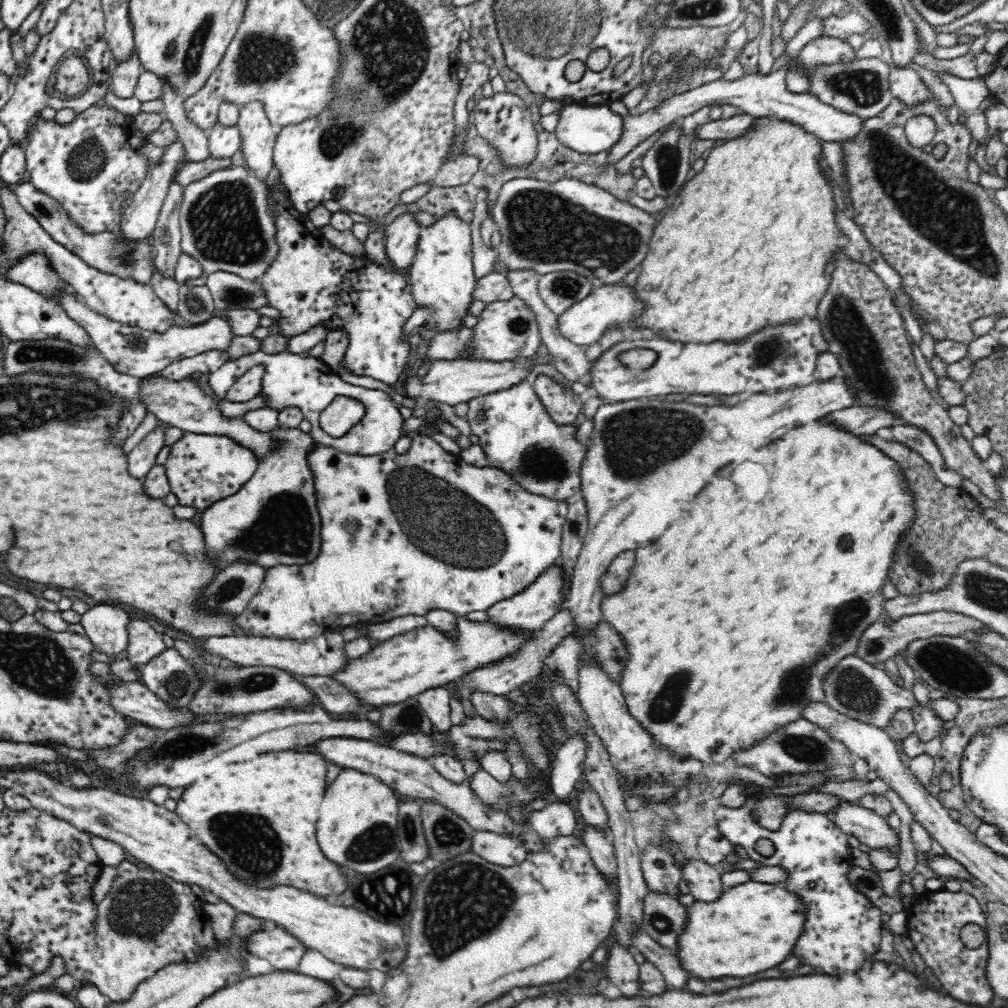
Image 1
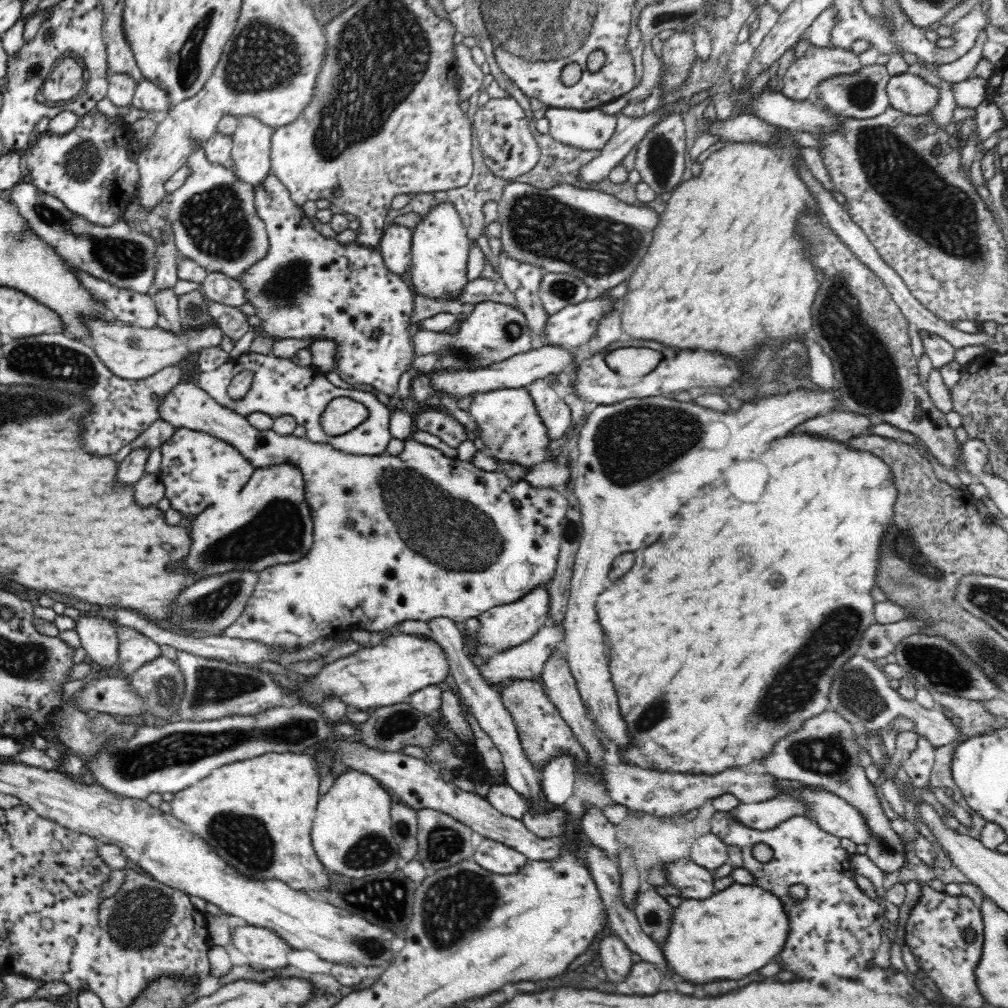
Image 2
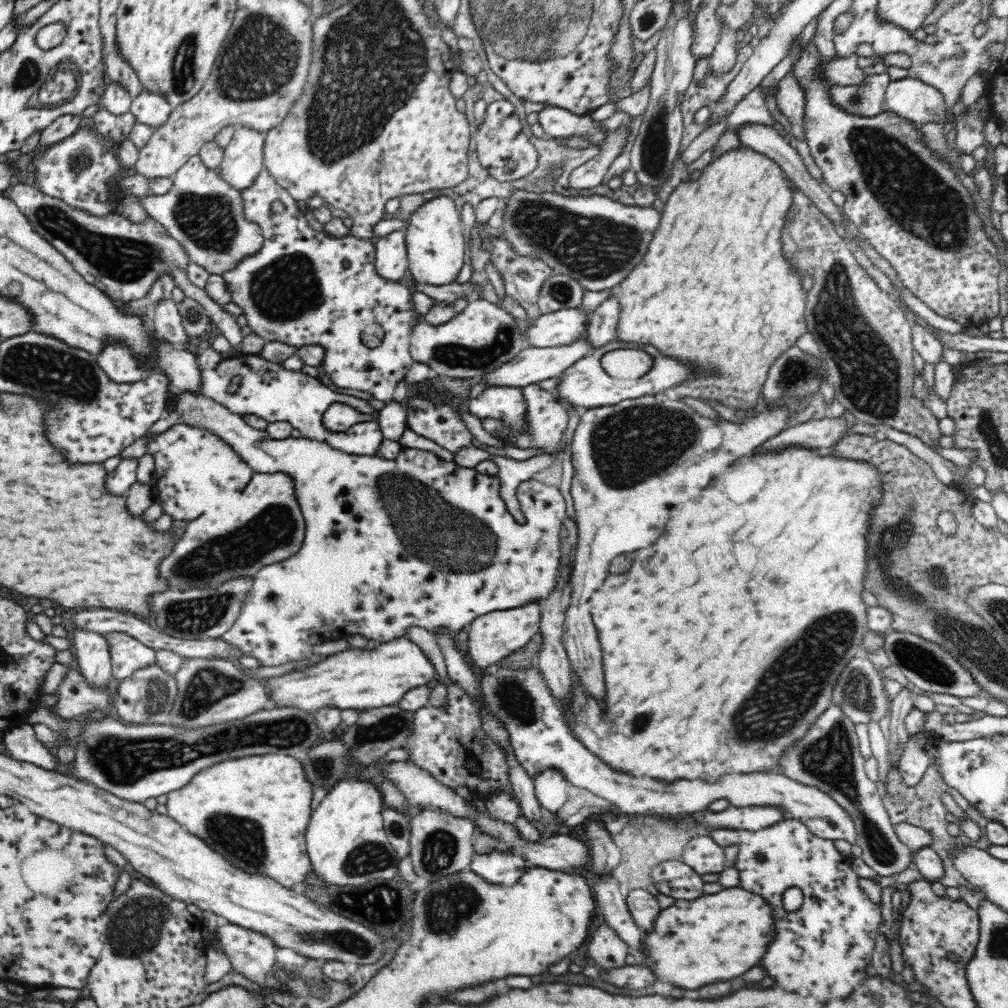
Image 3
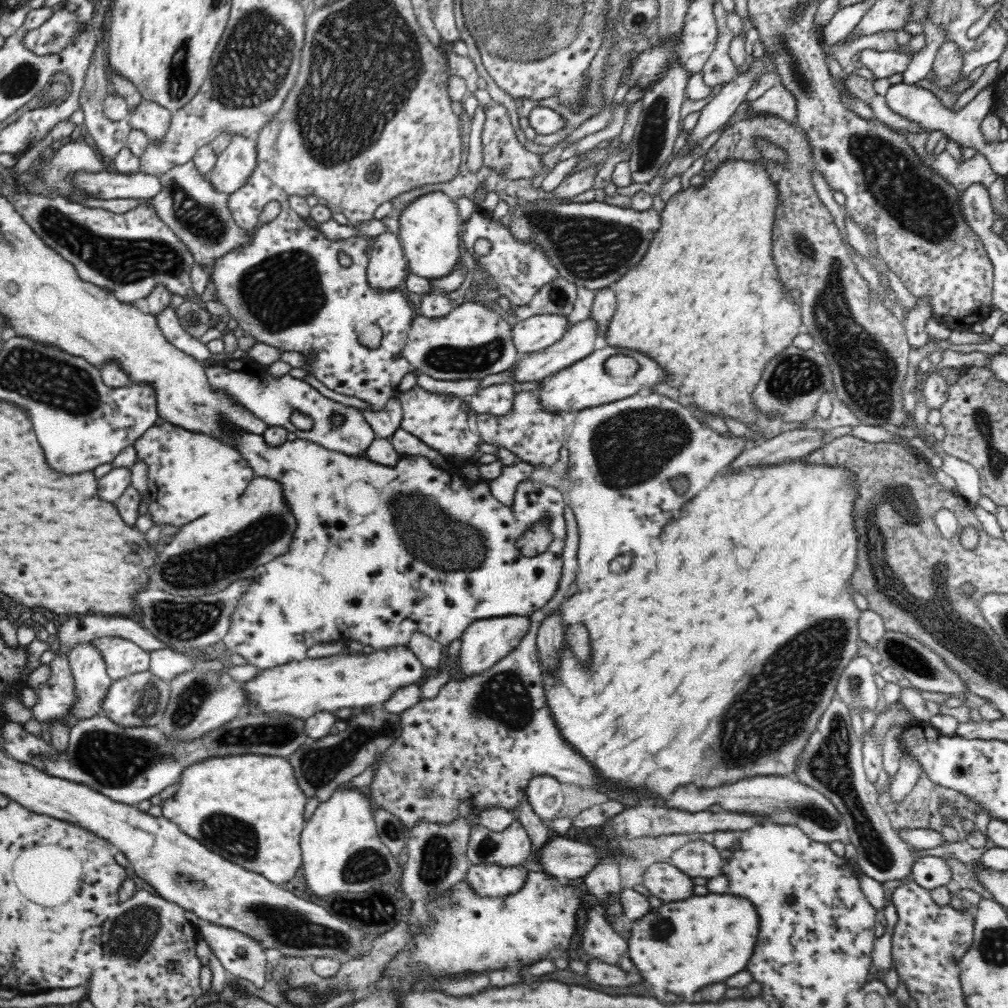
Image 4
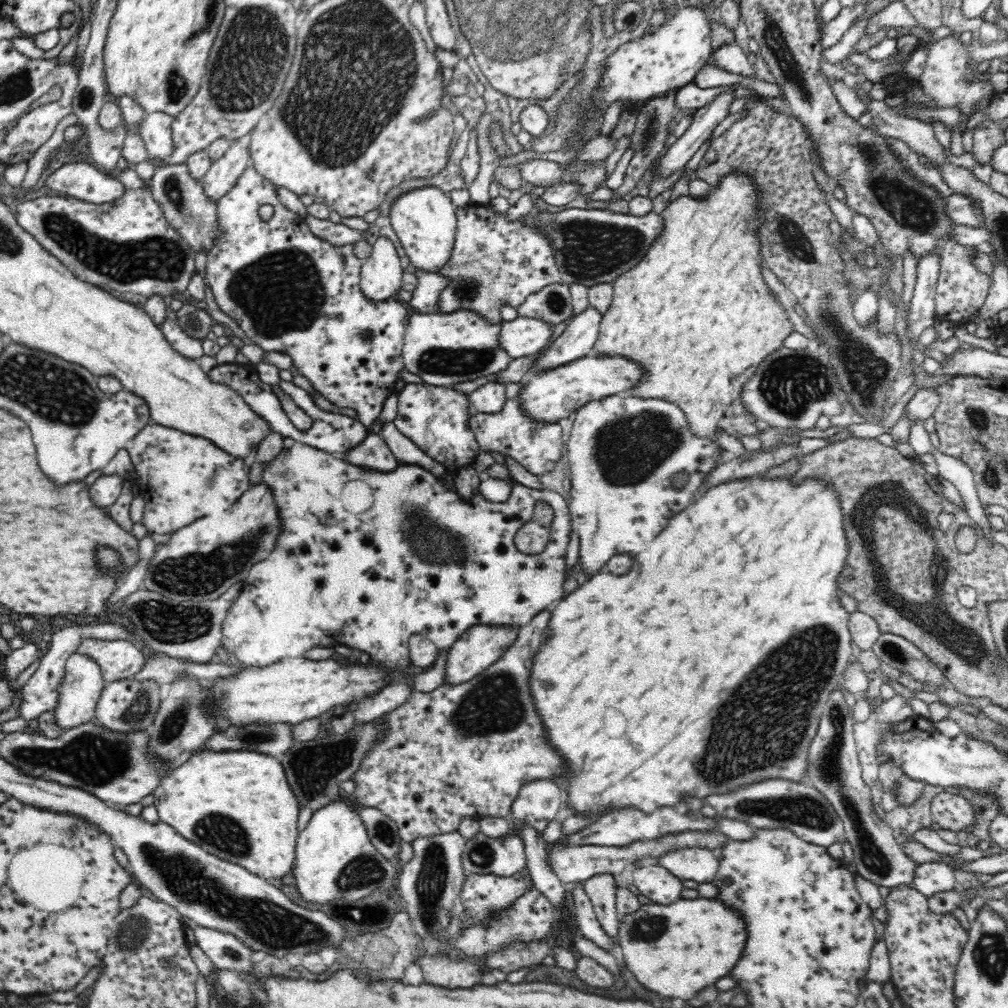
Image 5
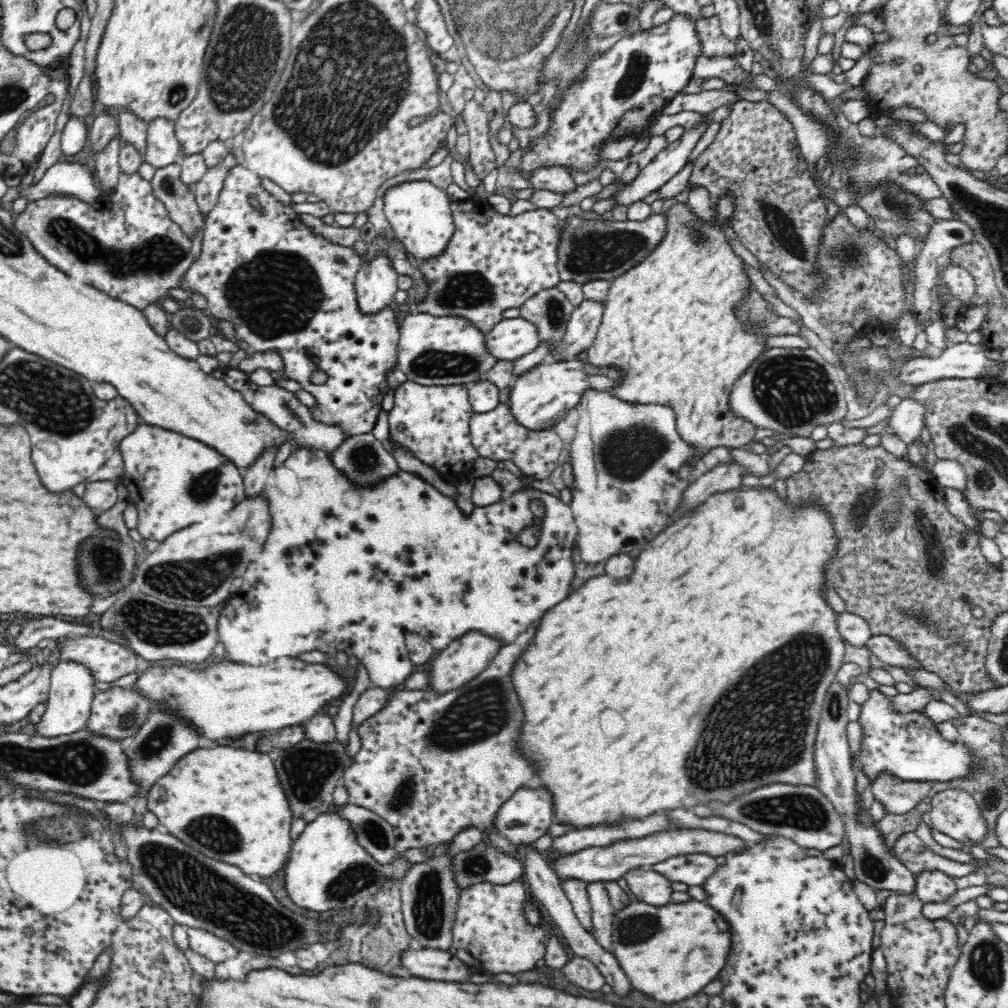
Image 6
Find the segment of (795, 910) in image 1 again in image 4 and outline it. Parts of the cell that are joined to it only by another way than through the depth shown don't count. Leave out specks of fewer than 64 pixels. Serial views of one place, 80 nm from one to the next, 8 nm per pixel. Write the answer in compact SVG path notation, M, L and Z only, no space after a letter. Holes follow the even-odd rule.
M730 893L692 894L679 901L662 902L658 907L651 907L650 912L630 921L627 934L627 953L638 974L656 988L664 988L668 992L686 996L700 990L704 984L708 986L724 982L726 978L744 970L758 940L758 913L748 899L734 897Z

